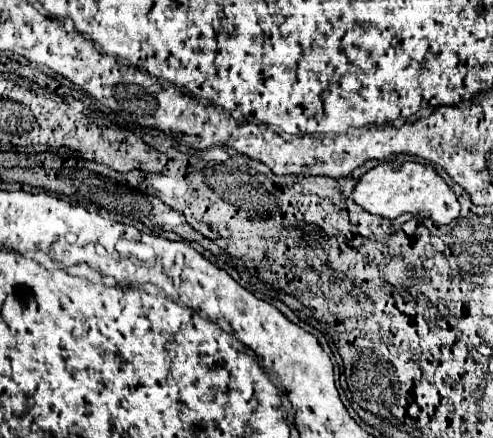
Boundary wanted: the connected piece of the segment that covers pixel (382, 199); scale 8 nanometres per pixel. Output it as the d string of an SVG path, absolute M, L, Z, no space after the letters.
M386 161L378 163L376 167L366 171L358 179L358 183L352 191L352 197L368 213L388 217L388 219L396 219L402 213L412 213L412 215L420 215L420 217L430 217L432 221L436 221L440 225L446 225L452 219L456 219L460 213L460 203L456 199L456 193L428 163L406 161L406 163L402 163L400 171L398 171L398 165L394 165L394 163L386 163Z

